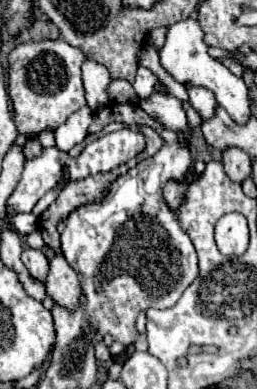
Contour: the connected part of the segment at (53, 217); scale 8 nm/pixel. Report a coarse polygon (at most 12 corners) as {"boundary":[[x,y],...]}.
{"boundary":[[119,169],[67,183],[41,215],[45,245],[61,251],[57,223],[101,201]]}

